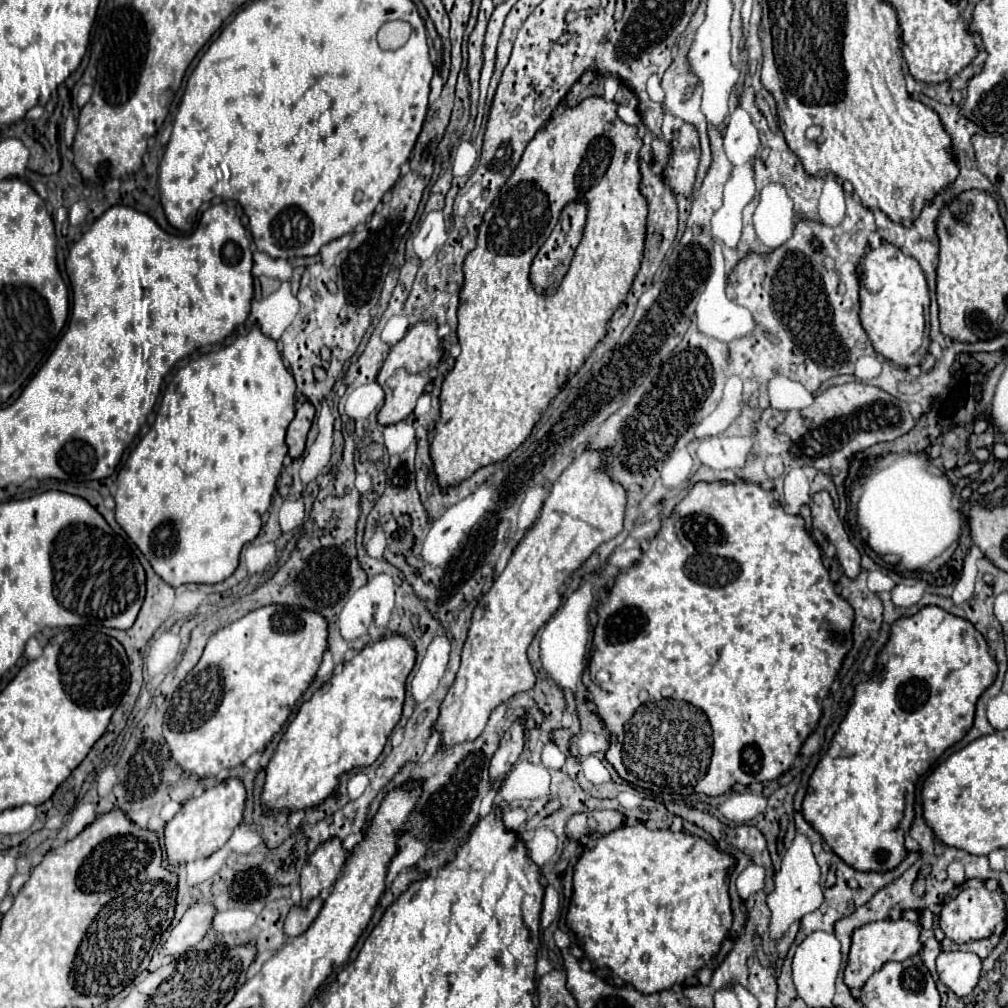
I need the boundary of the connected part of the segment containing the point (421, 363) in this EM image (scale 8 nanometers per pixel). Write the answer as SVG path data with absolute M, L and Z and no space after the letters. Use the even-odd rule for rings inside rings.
M433 322L413 324L407 330L405 338L399 340L395 346L391 346L389 356L377 376L377 382L385 390L385 404L377 414L379 424L383 426L395 424L397 420L405 420L413 412L417 398L425 392L425 386L431 380L429 370L439 364L441 356L443 356L443 346L441 346L441 338L437 336L437 326Z

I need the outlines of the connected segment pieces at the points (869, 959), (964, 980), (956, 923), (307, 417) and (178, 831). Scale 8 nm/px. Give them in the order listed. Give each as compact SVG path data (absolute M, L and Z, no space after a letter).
M879 920L873 924L865 924L853 932L853 944L849 952L849 964L845 968L845 984L849 988L863 988L863 984L883 968L887 962L903 962L911 956L915 956L921 950L919 940L921 928L915 922L909 920Z
M941 952L937 958L939 980L957 996L967 996L979 982L981 958L975 952Z
M963 888L953 898L949 898L943 904L943 910L939 914L939 928L945 932L947 938L951 938L957 944L965 944L971 940L989 938L995 930L995 926L1005 920L1005 902L999 890L987 890L987 888Z
M305 402L297 410L293 422L289 424L289 428L287 428L287 446L289 446L289 456L291 458L299 458L303 454L305 440L307 440L313 416L315 416L315 408L309 402Z
M229 778L213 788L207 788L201 796L189 798L165 826L165 848L169 862L177 864L207 858L223 848L243 818L245 800L247 790L241 778Z

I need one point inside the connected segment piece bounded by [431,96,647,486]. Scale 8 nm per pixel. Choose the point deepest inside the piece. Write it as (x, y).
(518, 347)

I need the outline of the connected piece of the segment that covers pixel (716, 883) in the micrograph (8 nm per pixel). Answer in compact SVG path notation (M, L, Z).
M640 822L639 826L623 826L623 828L615 830L615 832L587 844L585 852L581 854L581 858L579 858L579 862L575 866L575 874L573 874L573 900L571 900L571 906L569 906L569 912L567 912L567 926L583 942L583 950L585 950L587 958L597 968L613 970L625 984L631 984L641 994L655 994L655 992L671 990L673 986L683 986L685 980L695 978L697 972L703 966L707 966L707 964L711 964L715 960L727 932L731 930L733 912L731 912L731 900L729 900L727 874L729 874L729 868L735 866L735 864L737 862L735 862L733 856L729 856L725 852L719 852L715 846L707 844L699 836L691 836L691 834L685 832L673 832L670 829L649 830L643 822Z

